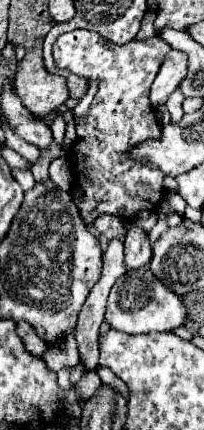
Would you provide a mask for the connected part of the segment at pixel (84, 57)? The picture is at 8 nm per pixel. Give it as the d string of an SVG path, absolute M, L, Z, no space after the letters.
M72 30L54 42L54 62L58 68L98 82L98 92L86 120L76 122L76 168L72 168L74 184L84 190L84 202L78 208L86 224L92 224L100 214L134 218L144 208L158 208L158 202L164 198L164 174L148 164L128 160L126 152L148 138L160 138L160 124L148 94L168 50L172 50L170 44L158 34L148 40L114 46L114 42L106 42L106 38L90 30Z

